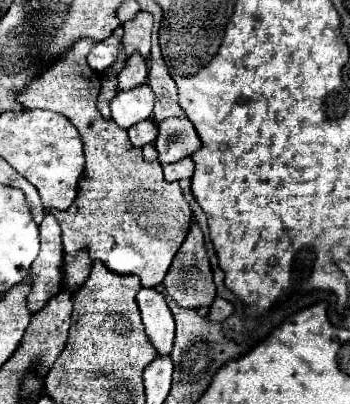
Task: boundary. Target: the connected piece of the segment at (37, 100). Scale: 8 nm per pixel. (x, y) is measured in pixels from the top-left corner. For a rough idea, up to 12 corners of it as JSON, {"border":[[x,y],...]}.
{"border":[[95,42],[19,94],[67,116],[85,178],[63,248],[163,282],[193,222],[177,182],[95,108]]}

